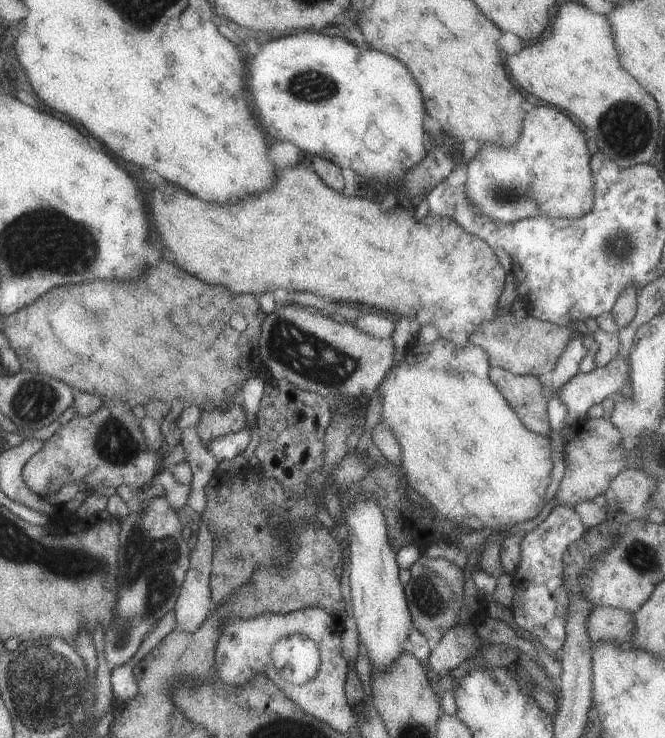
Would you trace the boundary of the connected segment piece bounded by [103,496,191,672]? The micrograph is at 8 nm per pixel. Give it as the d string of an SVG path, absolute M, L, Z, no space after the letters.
M164 496L151 498L145 502L136 502L129 513L119 519L118 533L118 570L117 570L117 599L114 605L114 621L104 632L103 657L110 672L113 668L125 665L139 648L144 636L153 628L153 623L159 621L174 608L177 601L184 575L188 570L191 532L186 533L179 524L174 512L164 500Z

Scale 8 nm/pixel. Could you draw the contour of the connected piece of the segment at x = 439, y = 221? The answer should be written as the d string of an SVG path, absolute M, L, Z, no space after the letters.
M303 159L293 168L277 168L274 171L274 179L270 185L269 192L257 192L251 196L241 198L235 204L215 204L215 202L203 202L195 198L193 194L185 192L183 188L177 188L173 184L163 184L161 188L153 188L149 194L147 202L151 204L149 208L149 218L161 238L161 242L169 248L169 252L175 256L175 264L181 266L185 272L197 276L199 280L207 284L221 284L227 286L231 292L249 292L251 295L260 296L265 292L273 293L274 290L283 289L288 292L307 292L325 299L330 298L337 303L357 302L360 304L385 310L391 314L399 314L402 321L407 324L429 325L431 324L439 334L441 339L453 342L456 346L465 347L468 342L469 334L481 321L489 321L494 318L497 310L498 296L503 290L506 271L498 264L494 250L491 249L481 238L472 236L463 231L450 217L437 217L427 214L422 220L415 222L413 210L405 210L398 207L389 211L383 211L377 200L361 198L361 196L345 197L341 193L334 192L325 184L318 180L315 172L311 169L307 160Z

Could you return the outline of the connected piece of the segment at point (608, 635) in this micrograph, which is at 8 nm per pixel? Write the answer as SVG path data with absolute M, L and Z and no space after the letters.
M597 606L592 608L586 623L591 642L603 640L621 645L632 643L634 636L632 614L622 609Z

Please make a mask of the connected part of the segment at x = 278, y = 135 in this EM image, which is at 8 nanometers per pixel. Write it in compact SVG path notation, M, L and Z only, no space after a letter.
M305 30L304 32L281 33L271 38L265 36L265 44L261 44L257 54L247 58L245 64L247 64L245 78L247 78L247 88L249 88L246 94L251 95L250 99L253 100L253 106L255 106L255 118L261 124L261 129L265 130L265 134L269 134L275 141L293 143L300 149L303 157L307 155L319 156L332 161L339 168L351 169L358 177L358 180L379 179L380 181L400 179L400 175L403 172L417 165L425 157L424 130L422 125L426 112L421 98L422 95L417 90L417 86L413 84L409 72L405 70L405 66L399 60L393 60L391 56L385 56L385 54L375 52L371 48L369 50L359 50L351 42L347 42L343 38L333 38L332 35L319 34L319 31Z

